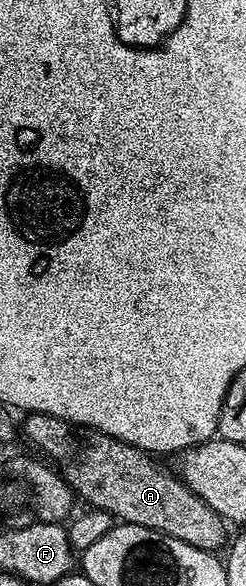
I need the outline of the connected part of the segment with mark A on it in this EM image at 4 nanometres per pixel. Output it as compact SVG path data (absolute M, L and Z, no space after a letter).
M32 412L22 418L21 436L40 452L40 457L54 465L74 495L80 501L88 500L91 508L105 510L124 524L164 532L181 542L189 542L189 546L197 546L197 550L218 553L228 543L228 525L223 517L193 494L172 469L170 472L162 468L152 453L49 414Z

